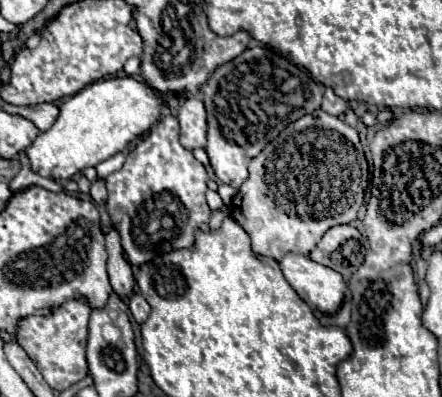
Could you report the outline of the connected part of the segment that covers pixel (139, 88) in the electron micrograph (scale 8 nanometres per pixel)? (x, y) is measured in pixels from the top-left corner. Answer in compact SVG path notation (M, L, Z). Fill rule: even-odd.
M130 76L100 80L86 86L72 98L66 98L60 104L56 122L46 132L40 132L32 140L32 146L24 148L32 172L52 180L70 180L84 168L98 166L146 132L158 120L160 106L166 100L166 96Z

